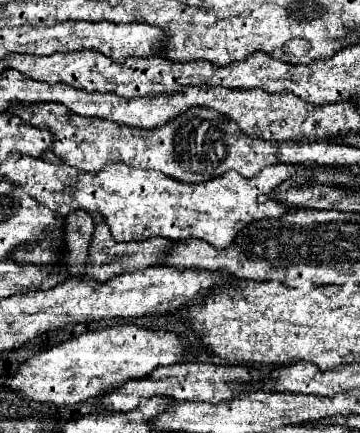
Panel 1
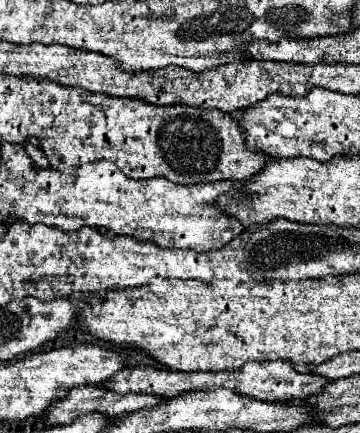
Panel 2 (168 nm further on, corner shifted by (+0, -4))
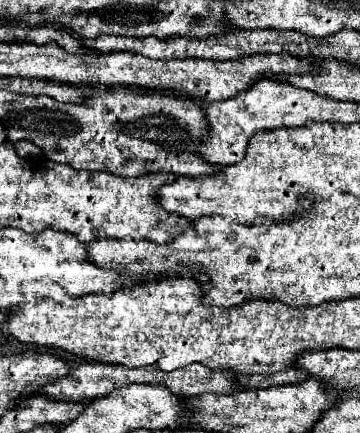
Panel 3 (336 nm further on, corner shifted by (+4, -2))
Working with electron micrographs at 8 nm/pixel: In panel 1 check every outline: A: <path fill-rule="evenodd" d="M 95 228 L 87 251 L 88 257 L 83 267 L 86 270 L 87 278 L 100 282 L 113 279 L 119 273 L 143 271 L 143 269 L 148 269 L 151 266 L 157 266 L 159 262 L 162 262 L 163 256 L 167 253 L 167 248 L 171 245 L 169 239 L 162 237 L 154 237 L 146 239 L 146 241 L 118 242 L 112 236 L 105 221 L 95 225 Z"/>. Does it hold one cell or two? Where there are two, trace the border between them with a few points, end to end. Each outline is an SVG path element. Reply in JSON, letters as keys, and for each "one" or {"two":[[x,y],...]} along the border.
{"A":"one"}

